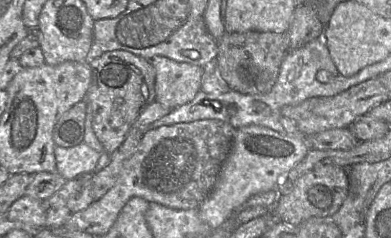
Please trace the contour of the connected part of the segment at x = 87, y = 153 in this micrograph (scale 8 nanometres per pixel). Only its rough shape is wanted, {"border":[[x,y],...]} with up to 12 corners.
{"border":[[84,142],[55,144],[57,172],[67,181],[94,173],[101,153]]}

